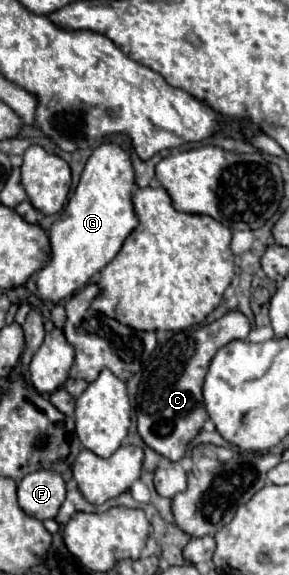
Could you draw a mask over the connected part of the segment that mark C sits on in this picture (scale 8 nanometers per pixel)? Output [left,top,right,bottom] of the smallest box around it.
[136,312,250,462]

